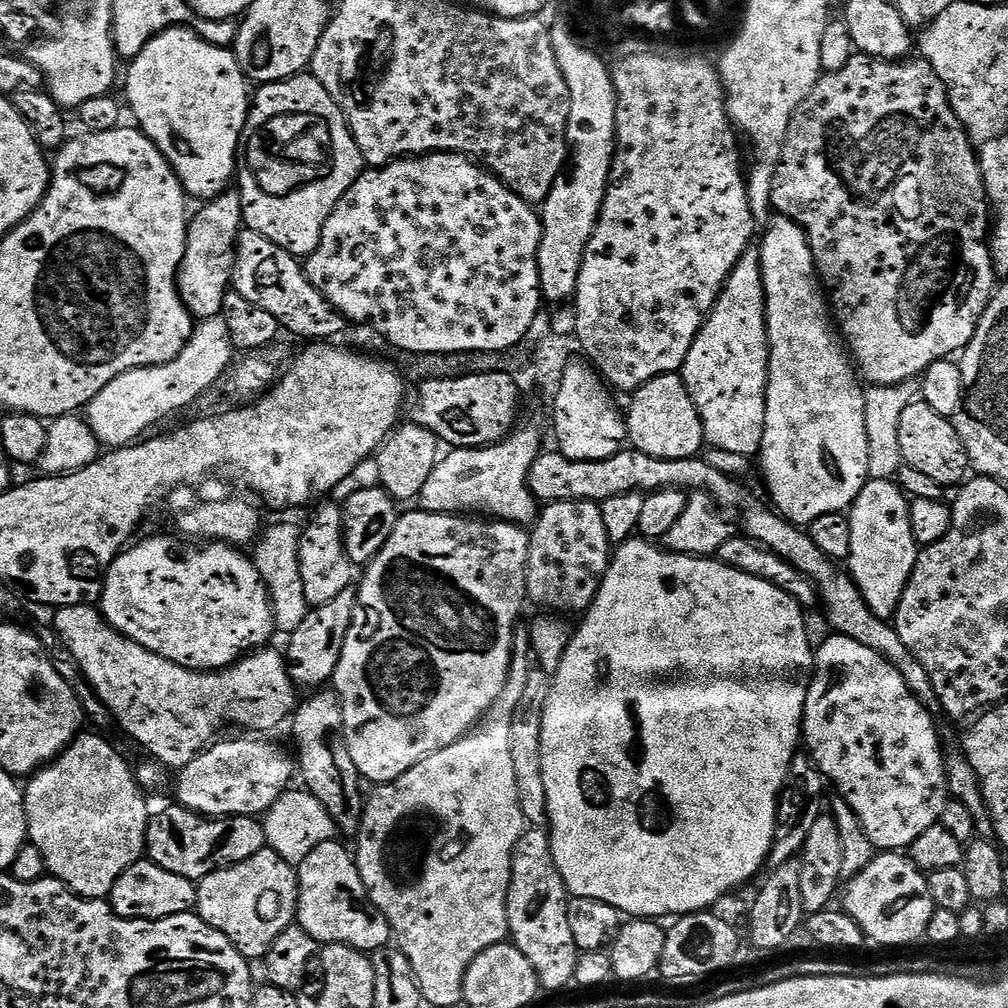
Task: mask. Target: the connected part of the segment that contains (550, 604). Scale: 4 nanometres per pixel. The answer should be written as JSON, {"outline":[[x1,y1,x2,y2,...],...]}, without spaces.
{"outline":[[554,500,545,503,531,525,528,537,528,561,524,567,524,591,529,601,552,614,583,614,594,602,610,559,610,541,602,526,600,505,594,500]]}

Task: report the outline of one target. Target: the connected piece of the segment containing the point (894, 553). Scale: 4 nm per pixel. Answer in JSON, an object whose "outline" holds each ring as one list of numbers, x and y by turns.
{"outline":[[869,479,854,498,846,515,850,526,846,571,852,577,866,606,878,618,891,621,918,555,918,545,910,530,910,500,899,483]]}

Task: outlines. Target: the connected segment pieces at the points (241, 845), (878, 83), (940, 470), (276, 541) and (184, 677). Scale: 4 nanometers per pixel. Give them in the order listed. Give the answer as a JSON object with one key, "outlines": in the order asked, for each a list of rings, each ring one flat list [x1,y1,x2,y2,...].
{"outlines":[[[173,806,164,808,148,821,146,830,147,859,153,860,162,870,170,870,170,874,178,874,182,878,199,882,210,874,223,868,238,866,238,862,246,862,267,845,264,825,255,816,199,816,188,808]],[[854,54,850,58,850,62,846,62,846,66,842,66,842,70,821,75,820,80,814,88,806,94,806,98,800,103,796,112,793,113,788,122,784,145,780,150,776,173,772,178,772,207,779,215,785,216,786,219,793,220,793,222,804,231,804,236,808,239,809,248,812,251,816,275,819,283,822,285,823,291,826,293,826,299,830,305,830,312,834,317,835,327,838,329,839,335,842,337,843,343,846,345,847,351,850,353,859,375,863,377,865,381,868,379,869,381,867,383,872,386,903,385,903,380,908,380,911,376,919,377,934,362,951,357,953,354,959,353,961,350,967,348,968,343,972,340,973,334,976,332,976,321,979,320,980,315,988,309,988,302,992,299,994,289,998,284,998,279,996,280,995,274,992,273,994,261,990,255,990,244,988,241,990,236,990,205,986,199,986,189,984,179,980,174,980,164,976,161,976,151,972,149,972,144,969,143,968,136,965,135,964,128,960,125,960,120,957,119,948,102,948,93,944,89,944,84,936,77,934,70,928,65,927,60,923,58,912,59,913,58,905,58,897,61,879,60,873,56]],[[910,402,902,410,902,418,898,418,898,450,907,467,918,474,926,474,926,478,945,490,959,485,970,468,962,438,958,438,958,430,951,419,938,414,938,410,930,410,930,406,923,402]],[[272,524,259,533,255,541,256,556,254,563,262,582,268,591,268,600,272,604,272,619,275,627,291,634,309,614,310,606,301,590,300,563,298,562,298,546,300,545,299,527,292,524]],[[91,604,66,606,55,609,56,632,59,643,72,656,72,661,80,667,80,674,87,680,92,691,108,708,111,719,120,723,120,728,132,740,137,740,153,761,169,769,179,770,217,739,216,731,220,723,237,724,249,728,252,734,268,734,271,728,289,719,290,713,298,703,297,689,288,675,288,666,283,655,280,656,265,646,247,656,240,657,235,664,218,672,194,672,183,668,158,654,148,652,138,642,116,632,104,620,99,607]]]}

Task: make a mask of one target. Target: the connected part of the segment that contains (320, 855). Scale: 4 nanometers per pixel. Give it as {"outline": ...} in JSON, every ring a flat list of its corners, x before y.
{"outline":[[339,839,322,842,322,846,310,850,308,857,298,865,296,920,300,928,321,945,345,944,371,954,389,947,392,931,386,918,372,907,353,853,349,849,347,852,340,843]]}

